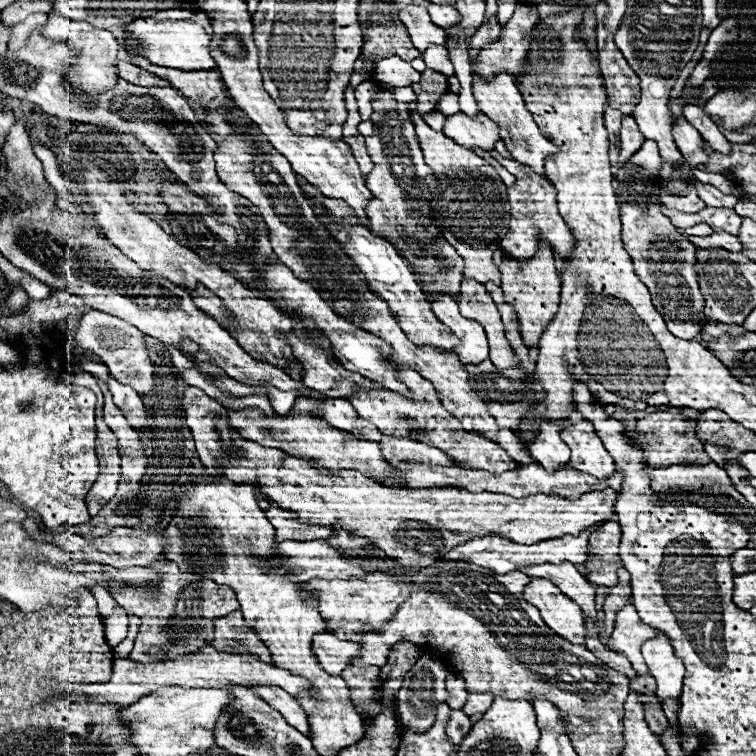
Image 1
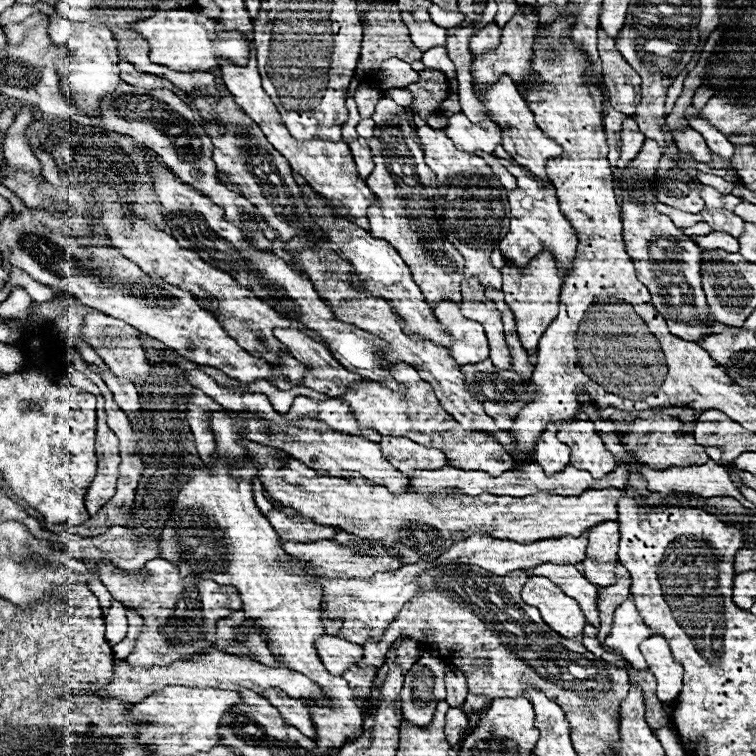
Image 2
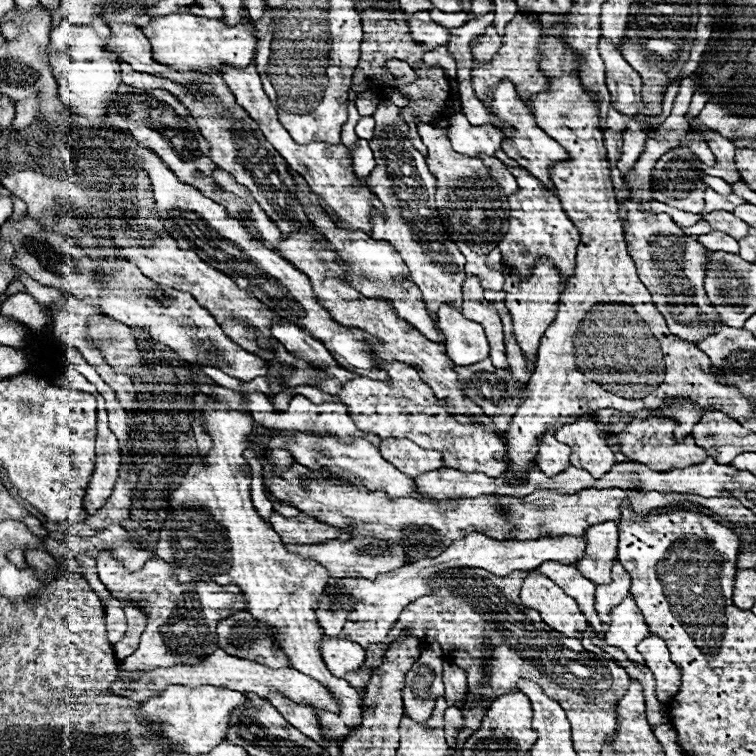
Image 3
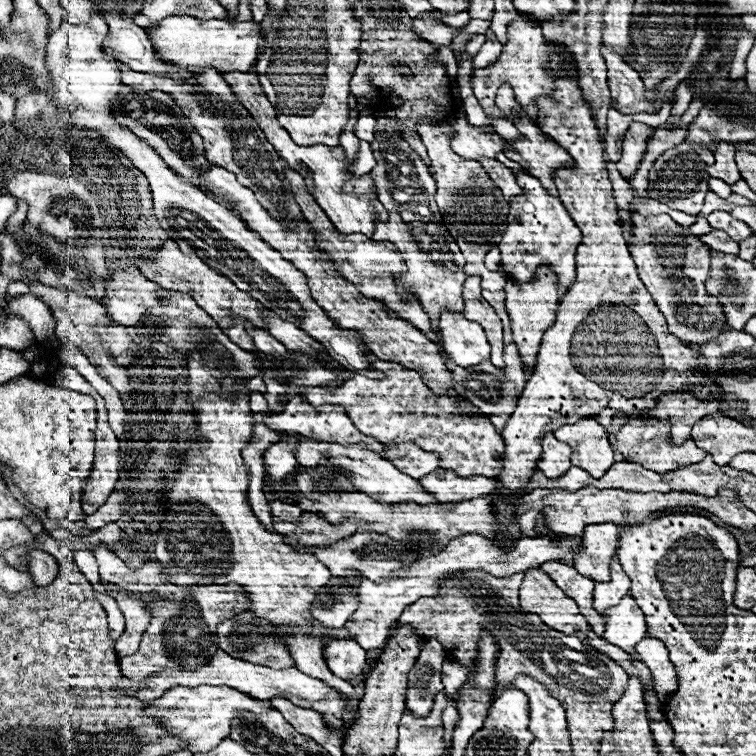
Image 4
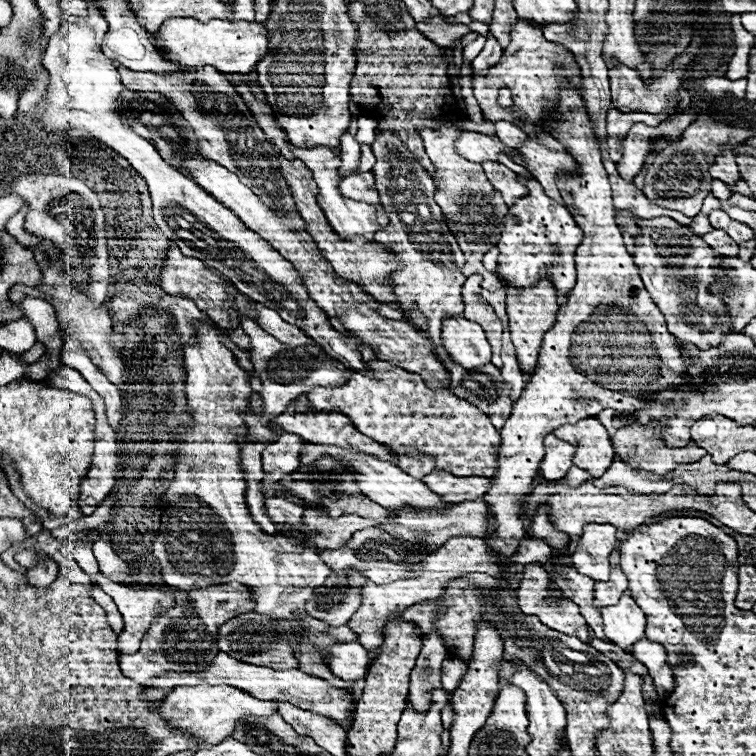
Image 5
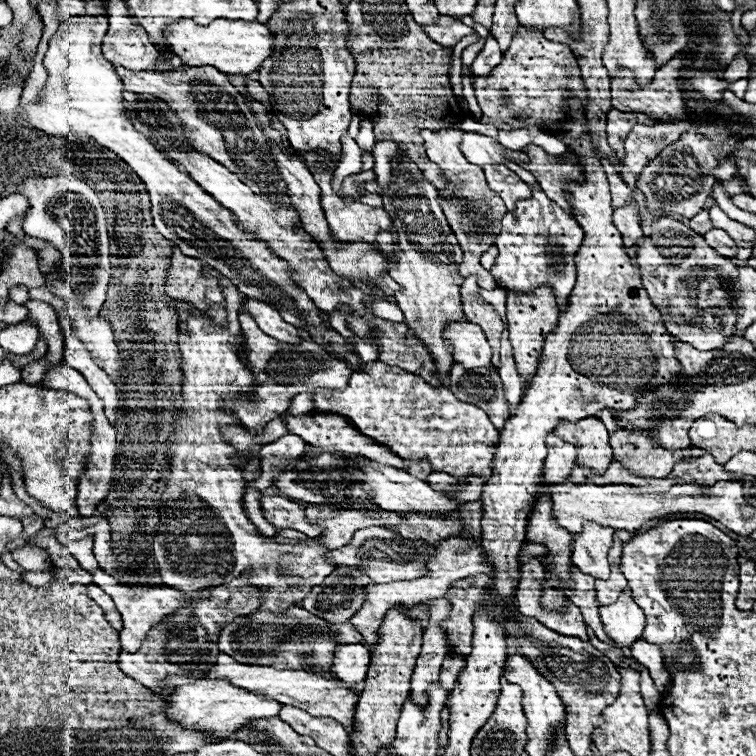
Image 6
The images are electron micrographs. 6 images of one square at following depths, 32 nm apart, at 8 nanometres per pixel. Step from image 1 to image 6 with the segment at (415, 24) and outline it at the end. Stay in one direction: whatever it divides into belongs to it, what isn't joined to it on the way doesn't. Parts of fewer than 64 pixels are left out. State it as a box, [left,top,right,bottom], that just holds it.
[424,16,474,46]

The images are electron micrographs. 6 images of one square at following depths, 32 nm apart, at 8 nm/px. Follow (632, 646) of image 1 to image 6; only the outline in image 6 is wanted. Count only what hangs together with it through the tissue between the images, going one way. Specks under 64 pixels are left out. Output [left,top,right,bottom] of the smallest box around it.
[600,590,644,648]

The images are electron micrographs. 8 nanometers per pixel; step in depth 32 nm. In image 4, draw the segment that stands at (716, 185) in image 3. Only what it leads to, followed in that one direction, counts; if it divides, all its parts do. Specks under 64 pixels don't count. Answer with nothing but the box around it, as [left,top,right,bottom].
[708,177,732,198]

